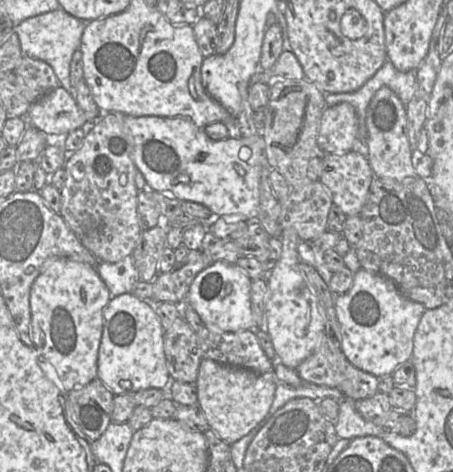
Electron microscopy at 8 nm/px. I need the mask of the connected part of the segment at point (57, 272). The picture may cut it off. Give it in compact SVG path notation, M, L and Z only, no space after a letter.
M55 257L43 266L43 271L34 281L30 291L31 338L37 352L37 362L45 376L62 392L84 386L97 378L98 351L103 332L103 311L111 294L89 264L68 258Z

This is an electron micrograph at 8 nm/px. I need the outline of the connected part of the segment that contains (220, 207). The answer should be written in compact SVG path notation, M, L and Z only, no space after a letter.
M125 115L123 126L132 146L134 164L152 191L172 194L179 200L202 204L226 222L255 221L259 213L261 171L268 166L265 141L261 135L212 140L202 128L181 117Z

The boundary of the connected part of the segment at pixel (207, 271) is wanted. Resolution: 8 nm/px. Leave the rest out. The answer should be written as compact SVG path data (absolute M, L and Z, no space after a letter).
M224 261L211 263L197 274L186 299L206 325L224 332L256 329L250 300L252 279L236 264Z

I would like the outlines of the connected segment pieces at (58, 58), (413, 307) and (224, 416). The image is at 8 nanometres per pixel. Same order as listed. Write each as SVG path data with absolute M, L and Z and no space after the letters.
M58 9L21 21L15 26L13 33L18 36L23 55L49 64L60 82L60 87L75 96L75 89L70 83L70 61L74 52L79 49L81 36L87 24L88 22Z
M361 268L354 273L352 287L343 294L334 295L334 307L341 328L341 351L349 363L360 371L376 377L391 375L413 353L414 334L426 308L406 297L388 278Z
M203 359L194 384L198 396L197 406L204 412L210 429L230 445L247 435L266 418L277 383L274 373L258 374L249 369Z

